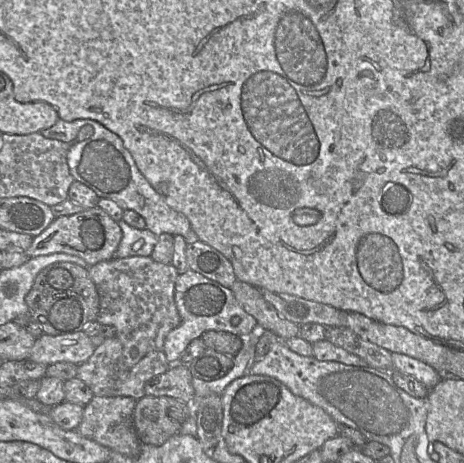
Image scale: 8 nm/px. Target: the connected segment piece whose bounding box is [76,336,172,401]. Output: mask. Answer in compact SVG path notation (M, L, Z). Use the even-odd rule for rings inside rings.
M116 336L105 339L94 349L93 354L88 360L78 365L76 377L82 380L95 396L128 396L137 401L145 395L145 383L154 376L164 373L172 365L168 362L163 351L151 351L131 369L119 371L117 370L117 361L121 354L122 344Z

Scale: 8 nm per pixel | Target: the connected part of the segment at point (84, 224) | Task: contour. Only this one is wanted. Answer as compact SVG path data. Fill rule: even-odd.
M96 206L72 215L55 217L44 231L33 237L27 256L33 258L60 252L78 256L88 265L94 265L112 259L121 238L122 231L118 223Z

